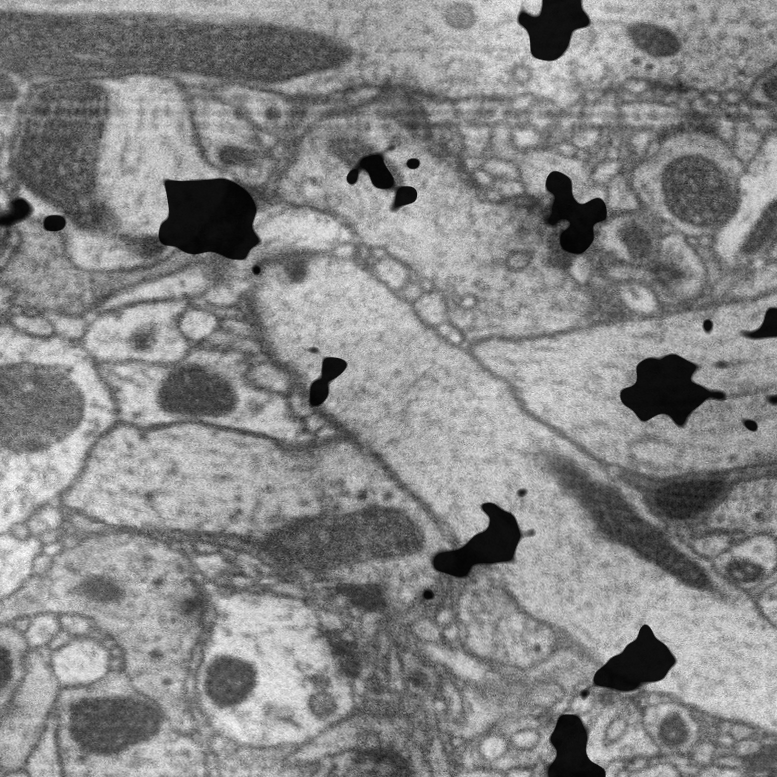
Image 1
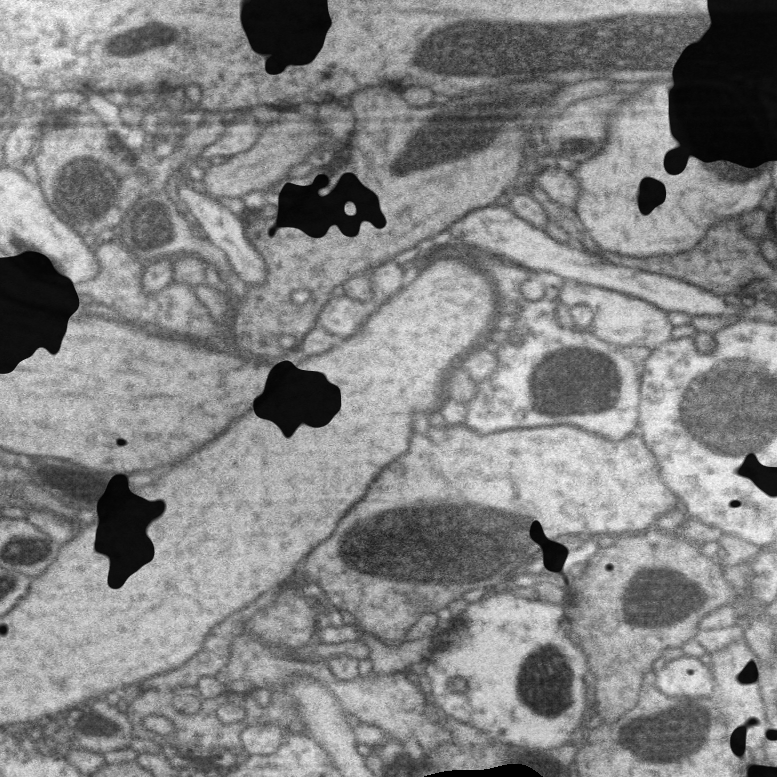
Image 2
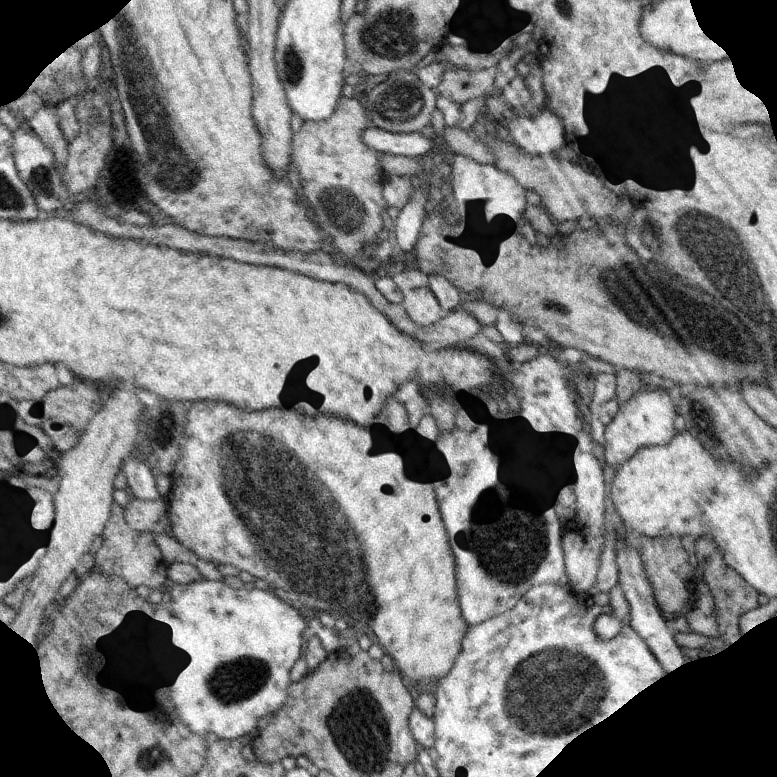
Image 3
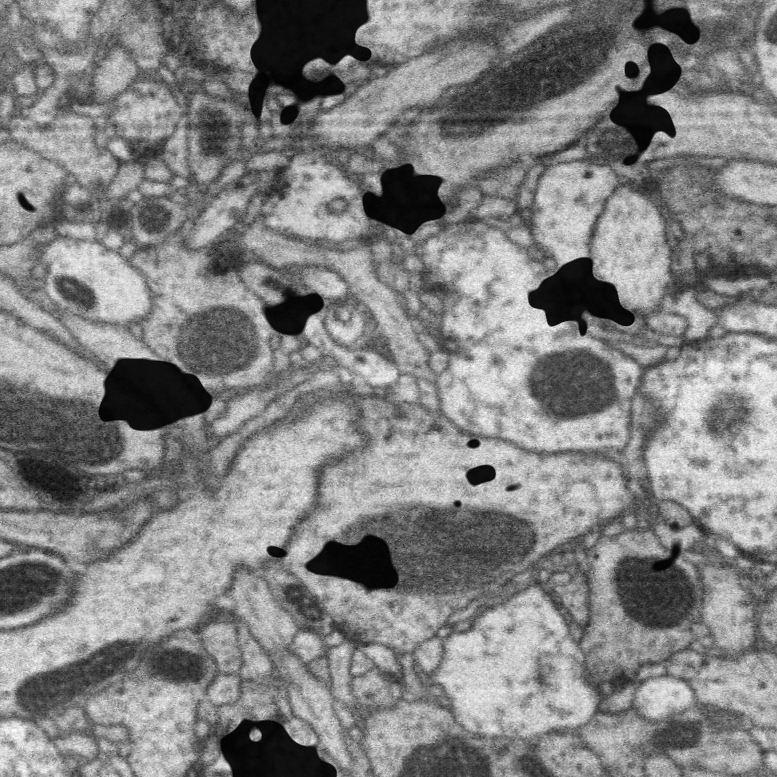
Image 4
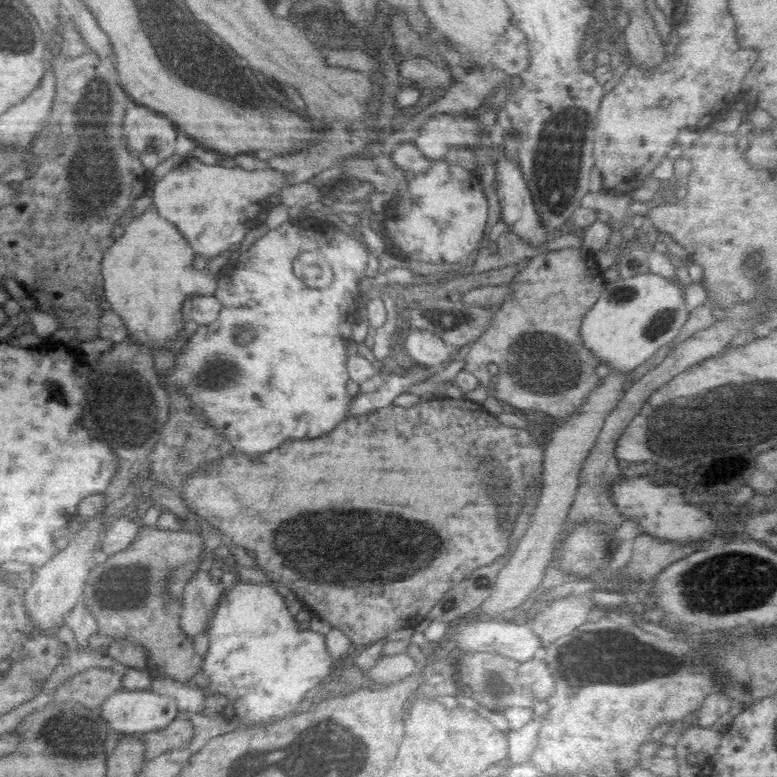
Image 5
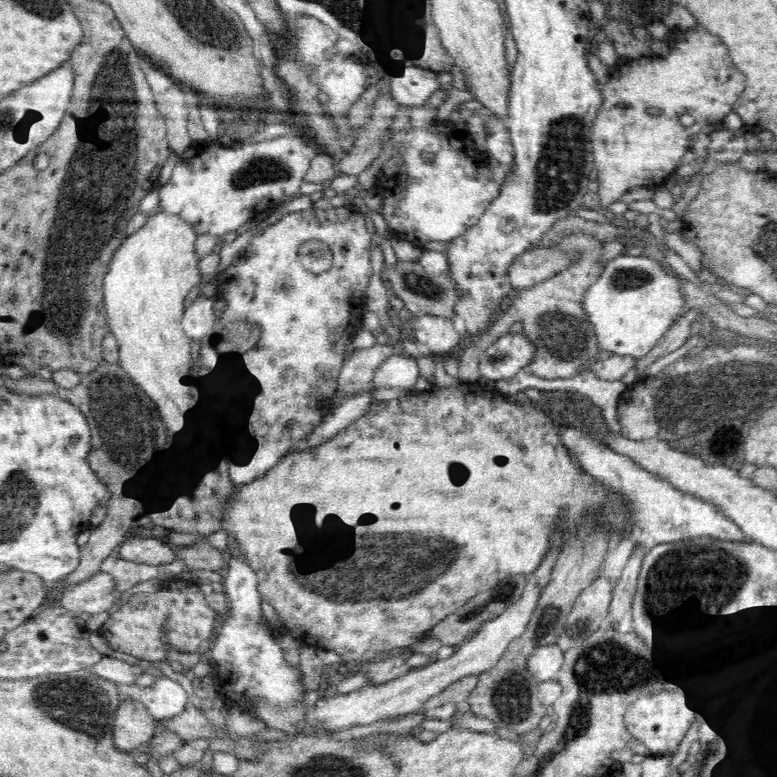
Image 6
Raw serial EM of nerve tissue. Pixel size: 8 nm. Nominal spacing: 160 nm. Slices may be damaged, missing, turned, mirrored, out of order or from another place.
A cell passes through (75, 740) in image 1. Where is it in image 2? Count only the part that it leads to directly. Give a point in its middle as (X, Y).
(666, 743)

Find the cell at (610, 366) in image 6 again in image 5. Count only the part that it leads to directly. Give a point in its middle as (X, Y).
(543, 370)

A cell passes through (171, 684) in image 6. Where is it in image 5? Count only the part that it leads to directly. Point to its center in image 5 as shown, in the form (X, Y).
(140, 711)

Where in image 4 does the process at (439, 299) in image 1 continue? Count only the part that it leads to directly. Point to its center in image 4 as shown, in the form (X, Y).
(347, 333)

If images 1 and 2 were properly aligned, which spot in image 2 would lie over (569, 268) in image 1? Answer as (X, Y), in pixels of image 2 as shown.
(203, 271)

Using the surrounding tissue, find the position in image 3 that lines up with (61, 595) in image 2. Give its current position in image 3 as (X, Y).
(16, 238)

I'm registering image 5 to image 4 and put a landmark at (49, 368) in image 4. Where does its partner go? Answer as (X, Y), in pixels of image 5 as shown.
(703, 377)

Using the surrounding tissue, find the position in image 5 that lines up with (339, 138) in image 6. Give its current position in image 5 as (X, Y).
(329, 154)

